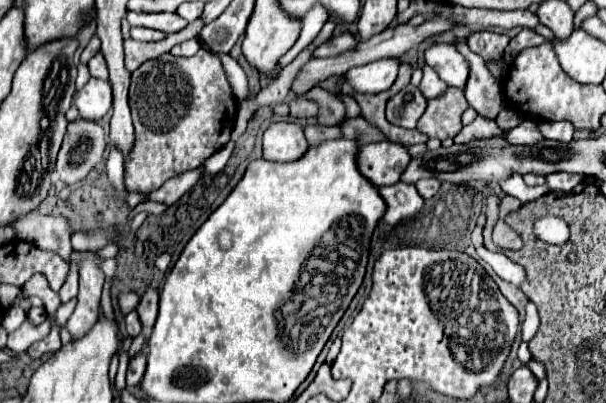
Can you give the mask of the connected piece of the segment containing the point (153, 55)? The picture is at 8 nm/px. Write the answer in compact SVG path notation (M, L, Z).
M195 21L195 23L189 23L183 31L175 33L175 35L167 35L163 41L155 41L155 43L139 43L135 39L125 39L123 41L123 49L125 49L125 67L133 73L139 65L143 65L145 61L149 59L157 59L161 57L163 53L171 51L173 45L177 43L183 43L187 39L193 39L201 29L203 29L203 21Z

